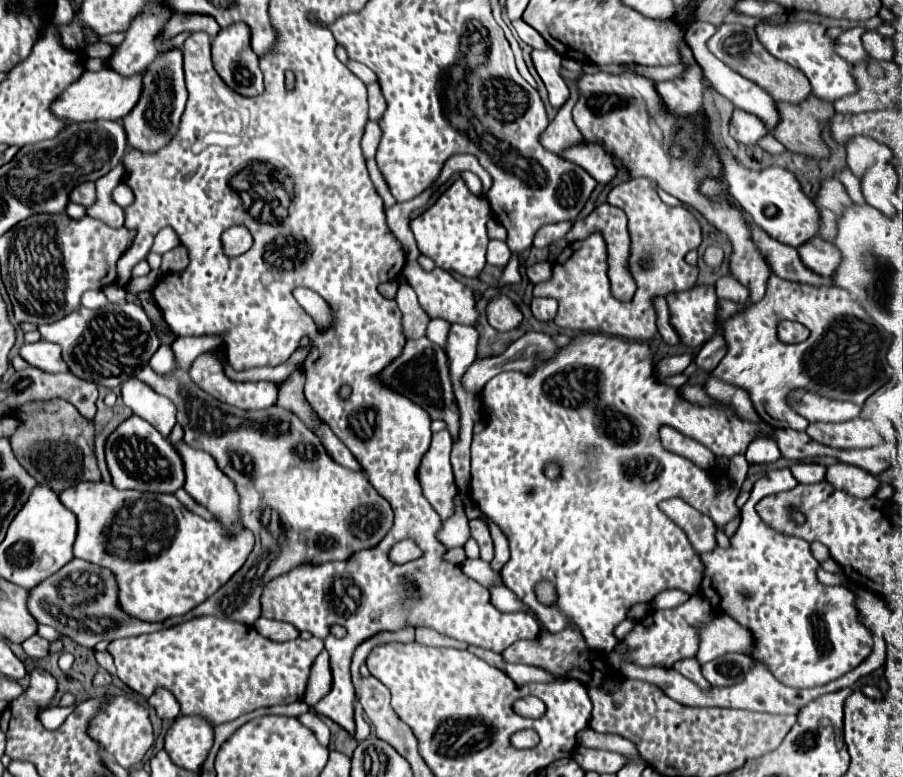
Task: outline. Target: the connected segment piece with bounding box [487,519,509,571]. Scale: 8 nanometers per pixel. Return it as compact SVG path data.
M487 519L487 523L489 523L489 531L491 531L491 537L493 537L493 541L495 541L495 559L491 561L491 567L495 569L495 571L499 571L507 561L509 561L509 547L507 547L507 537L503 535L503 531L491 521L491 519Z

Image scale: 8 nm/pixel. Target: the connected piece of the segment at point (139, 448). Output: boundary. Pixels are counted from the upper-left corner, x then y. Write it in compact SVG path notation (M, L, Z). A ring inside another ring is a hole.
M131 415L107 437L105 441L105 461L111 475L111 483L117 489L137 489L137 491L157 491L157 493L175 493L185 483L185 473L179 453L173 445L157 433L147 421Z

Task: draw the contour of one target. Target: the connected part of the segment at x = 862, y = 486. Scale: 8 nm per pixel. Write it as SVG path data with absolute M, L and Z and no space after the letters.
M833 463L827 467L825 481L829 481L835 489L841 489L853 497L867 499L875 495L879 489L879 479L871 473L865 473L863 469L857 469L847 463Z

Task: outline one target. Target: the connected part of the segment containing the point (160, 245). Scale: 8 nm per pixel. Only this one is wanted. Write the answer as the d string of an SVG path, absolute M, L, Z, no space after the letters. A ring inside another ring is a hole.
M165 227L165 229L161 229L155 237L151 251L163 255L163 253L167 253L169 249L173 249L179 244L180 241L175 231L171 229L171 227Z

